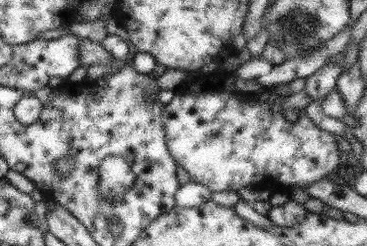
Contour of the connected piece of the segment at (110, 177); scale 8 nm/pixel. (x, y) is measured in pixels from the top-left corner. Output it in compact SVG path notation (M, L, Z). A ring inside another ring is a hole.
M107 156L98 166L98 191L106 200L127 192L134 181L134 174L119 156Z

